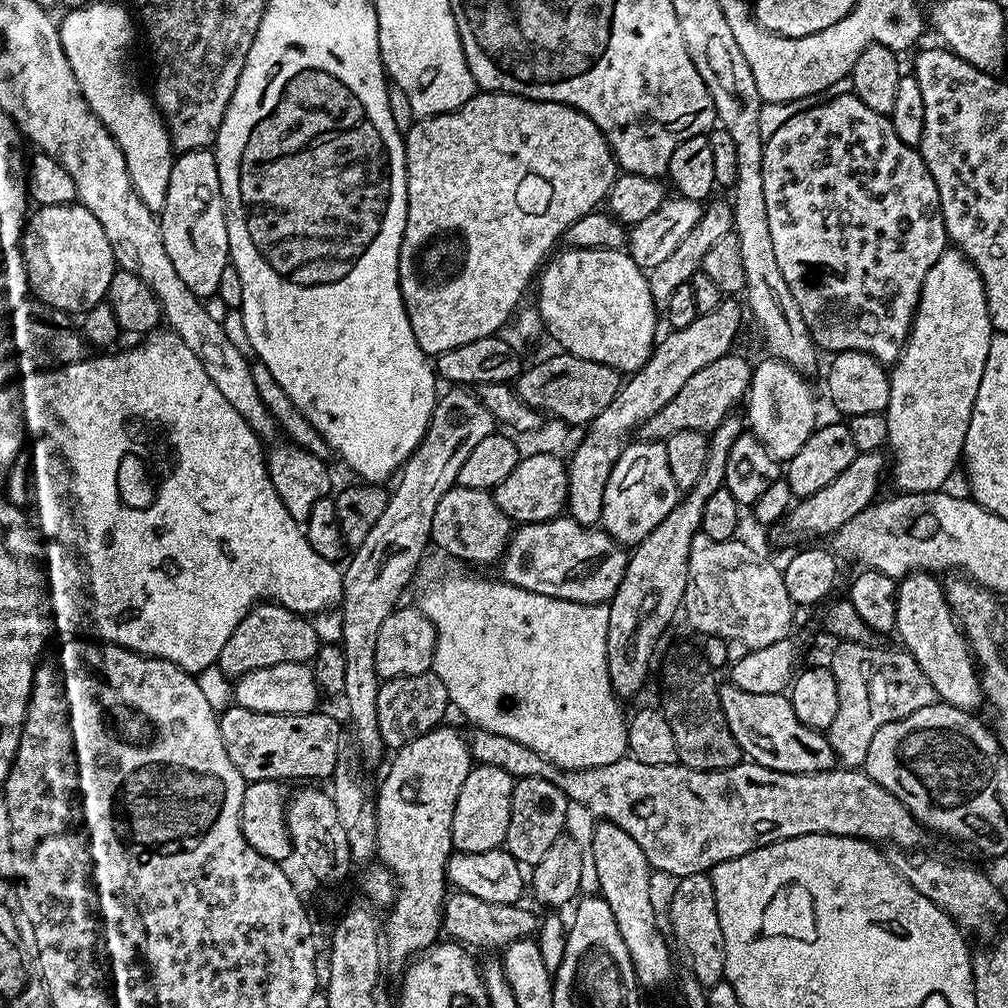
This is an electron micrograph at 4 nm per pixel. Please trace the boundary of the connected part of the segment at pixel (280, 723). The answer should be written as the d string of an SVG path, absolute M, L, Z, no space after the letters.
M231 706L219 713L218 731L222 734L222 746L226 746L226 754L230 754L233 769L239 772L245 781L254 780L300 780L304 782L327 781L338 762L338 754L342 747L340 741L340 724L323 710L299 712L298 714L270 714L255 712L239 706Z

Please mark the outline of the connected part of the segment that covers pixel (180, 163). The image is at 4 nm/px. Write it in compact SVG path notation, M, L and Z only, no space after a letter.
M211 151L182 152L173 159L170 186L166 186L166 206L158 213L158 219L166 254L170 254L174 270L178 270L178 278L196 296L215 296L230 257L224 199L216 158Z

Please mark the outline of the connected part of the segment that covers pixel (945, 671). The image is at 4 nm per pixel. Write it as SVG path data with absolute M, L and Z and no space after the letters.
M912 572L899 581L894 632L900 635L899 643L916 659L926 678L930 678L943 703L969 710L979 709L982 693L975 659L946 602L944 585L933 573Z

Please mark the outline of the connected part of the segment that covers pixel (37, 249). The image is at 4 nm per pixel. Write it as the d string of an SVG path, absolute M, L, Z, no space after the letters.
M79 202L37 207L27 217L22 251L28 286L35 299L69 314L83 314L101 303L108 295L112 275L118 270L102 222Z

